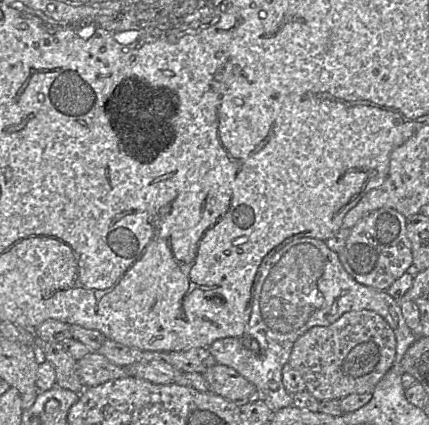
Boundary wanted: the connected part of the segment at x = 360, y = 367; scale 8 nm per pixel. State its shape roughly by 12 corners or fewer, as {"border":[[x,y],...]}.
{"border":[[372,310],[315,326],[288,364],[318,401],[372,393],[395,333]]}

